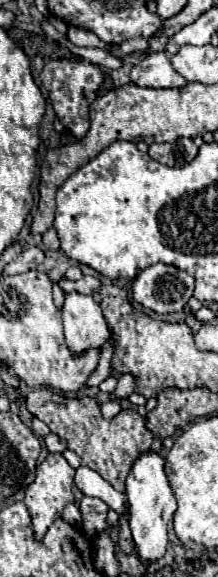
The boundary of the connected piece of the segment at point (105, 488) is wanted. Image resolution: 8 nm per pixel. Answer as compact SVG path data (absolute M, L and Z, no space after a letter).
M79 467L75 473L75 485L79 487L79 491L83 495L89 497L99 497L101 501L105 501L113 511L117 511L119 515L119 547L121 551L129 553L131 551L131 533L129 533L129 525L127 525L127 509L125 509L125 497L115 491L105 479L101 479L99 473L95 473L89 467Z

